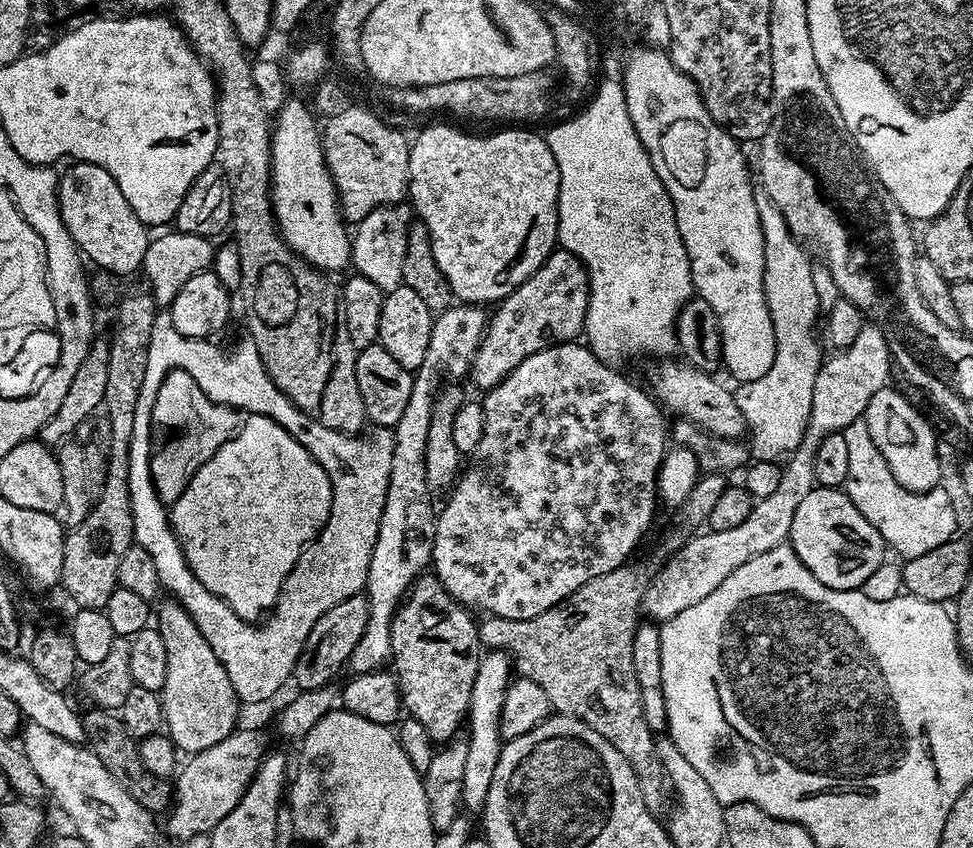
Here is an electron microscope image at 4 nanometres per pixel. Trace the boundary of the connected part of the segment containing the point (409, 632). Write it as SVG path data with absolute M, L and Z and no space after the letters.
M435 574L419 576L409 588L404 603L392 619L392 655L391 667L396 680L400 683L402 708L411 719L422 722L426 734L437 745L443 746L449 740L457 739L456 732L465 723L470 694L474 690L474 678L482 655L480 629L477 621L472 621L473 613L459 602L442 586Z

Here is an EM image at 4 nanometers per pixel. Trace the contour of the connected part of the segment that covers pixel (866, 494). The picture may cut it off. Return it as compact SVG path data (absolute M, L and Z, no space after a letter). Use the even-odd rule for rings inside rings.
M869 443L866 450L868 472L855 473L854 499L862 518L866 518L866 522L870 522L878 534L882 534L885 545L900 555L897 557L913 560L918 558L918 554L926 554L926 550L934 550L934 546L942 546L942 542L957 535L956 508L944 486L931 488L929 492L906 490L897 482L894 474L890 474L890 466L886 466L886 458L882 458L878 446Z

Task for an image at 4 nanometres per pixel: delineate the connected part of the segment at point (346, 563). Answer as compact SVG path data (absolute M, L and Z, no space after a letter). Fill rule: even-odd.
M164 310L157 315L154 322L154 334L150 338L150 354L146 358L144 389L138 398L134 432L133 437L130 438L129 490L133 508L135 543L140 544L142 550L147 550L152 555L154 567L158 570L161 589L165 593L168 592L167 595L171 599L177 600L190 614L190 618L194 618L194 626L198 626L198 630L202 630L202 638L206 638L206 642L210 642L210 650L214 650L214 654L218 654L218 662L222 662L230 682L236 687L237 701L247 705L246 703L260 704L263 700L270 699L284 683L292 680L292 671L298 662L298 654L302 654L302 646L306 646L306 638L310 638L310 630L314 630L314 622L318 622L318 618L322 618L322 614L326 614L326 610L338 606L338 602L346 602L346 598L359 596L365 591L368 583L370 554L374 550L374 542L378 538L378 526L390 482L390 460L394 454L394 441L391 431L386 428L373 427L371 429L373 432L369 436L349 434L322 426L322 422L307 416L304 410L297 406L295 399L289 393L276 387L275 382L268 377L266 366L262 366L262 358L258 354L258 346L254 346L251 338L243 339L229 350L227 356L218 345L212 344L216 342L211 339L199 340L178 334L178 330L174 330L171 311ZM176 368L184 368L186 374L190 374L190 378L194 378L194 382L198 382L198 386L202 386L202 390L214 402L227 404L229 408L235 408L244 414L265 416L278 422L278 426L282 426L282 430L291 434L323 466L324 472L328 475L328 481L332 483L332 505L328 520L324 523L324 529L305 548L296 565L290 570L276 599L275 608L267 613L266 619L261 624L238 618L238 614L234 614L234 610L230 610L228 603L222 598L218 598L218 594L210 594L210 590L206 590L206 586L202 586L202 582L198 582L198 578L194 578L184 557L180 539L172 529L169 509L160 501L156 487L152 484L154 448L153 445L148 445L148 428L150 429L152 424L152 407L166 374Z

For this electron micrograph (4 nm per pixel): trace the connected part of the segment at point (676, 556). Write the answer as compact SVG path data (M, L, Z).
M865 323L859 331L858 338L850 342L850 346L833 351L833 356L821 366L812 380L812 405L808 408L808 433L791 449L787 457L788 465L782 468L782 482L778 482L768 497L755 501L748 517L738 526L730 526L730 530L701 531L691 536L676 552L667 557L668 560L653 575L644 595L642 612L649 621L663 622L674 618L694 606L694 602L702 602L706 594L716 590L738 568L750 558L758 558L758 554L766 554L766 550L774 550L774 546L785 543L790 534L790 526L794 522L794 514L798 506L817 487L814 478L814 454L824 436L832 432L844 432L852 423L859 421L864 415L866 406L878 390L888 383L888 371L893 371L894 361L886 338L876 324Z

